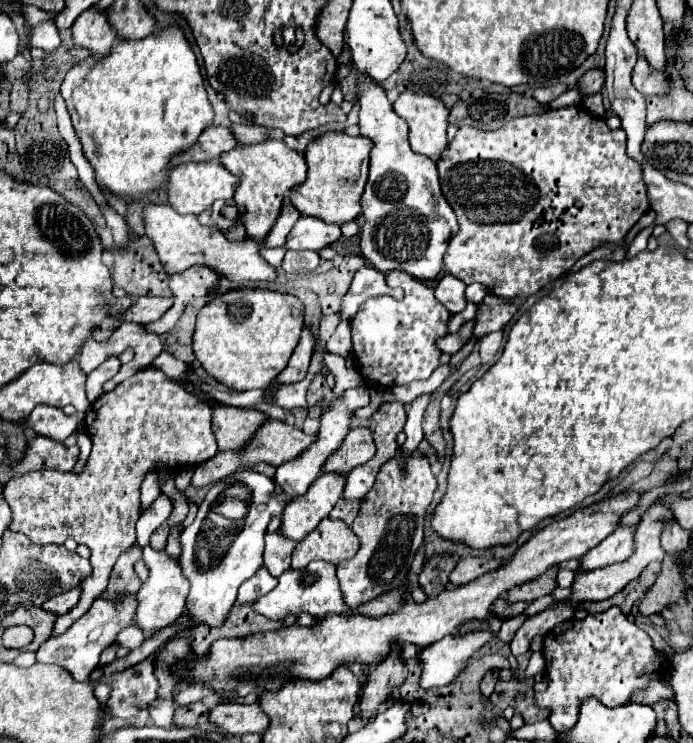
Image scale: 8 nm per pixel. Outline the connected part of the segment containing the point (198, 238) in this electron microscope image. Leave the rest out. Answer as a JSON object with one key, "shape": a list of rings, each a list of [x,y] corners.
{"shape":[[[147,206],[145,208],[147,236],[153,240],[165,272],[177,274],[191,266],[209,266],[217,274],[231,282],[275,282],[277,270],[273,270],[261,256],[259,248],[249,242],[229,242],[223,234],[213,232],[211,227],[201,226],[193,214],[177,214],[171,206]]]}

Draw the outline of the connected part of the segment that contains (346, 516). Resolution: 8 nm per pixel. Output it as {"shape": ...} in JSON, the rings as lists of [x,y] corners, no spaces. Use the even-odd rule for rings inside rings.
{"shape":[[[341,498],[337,504],[335,504],[335,508],[331,510],[331,514],[329,514],[329,518],[339,518],[339,520],[343,520],[343,522],[347,522],[347,524],[351,524],[355,518],[357,518],[357,514],[359,514],[359,500],[355,500],[355,498]]]}

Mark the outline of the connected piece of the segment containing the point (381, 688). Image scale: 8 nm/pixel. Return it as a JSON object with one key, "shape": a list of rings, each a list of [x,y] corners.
{"shape":[[[397,648],[397,652],[393,652],[393,656],[385,660],[385,664],[379,664],[369,674],[369,682],[361,694],[359,718],[371,724],[379,714],[381,704],[385,704],[391,698],[391,690],[401,686],[405,678],[407,678],[407,666],[399,660],[399,648]]]}

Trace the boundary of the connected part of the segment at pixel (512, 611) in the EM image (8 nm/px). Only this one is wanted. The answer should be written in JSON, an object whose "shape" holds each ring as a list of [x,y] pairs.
{"shape":[[[497,598],[495,602],[493,602],[493,608],[491,608],[491,612],[497,616],[497,618],[505,618],[505,620],[509,620],[509,618],[515,618],[515,616],[519,616],[519,614],[523,614],[523,610],[527,608],[527,602],[515,602],[515,604],[511,604],[507,598]]]}

